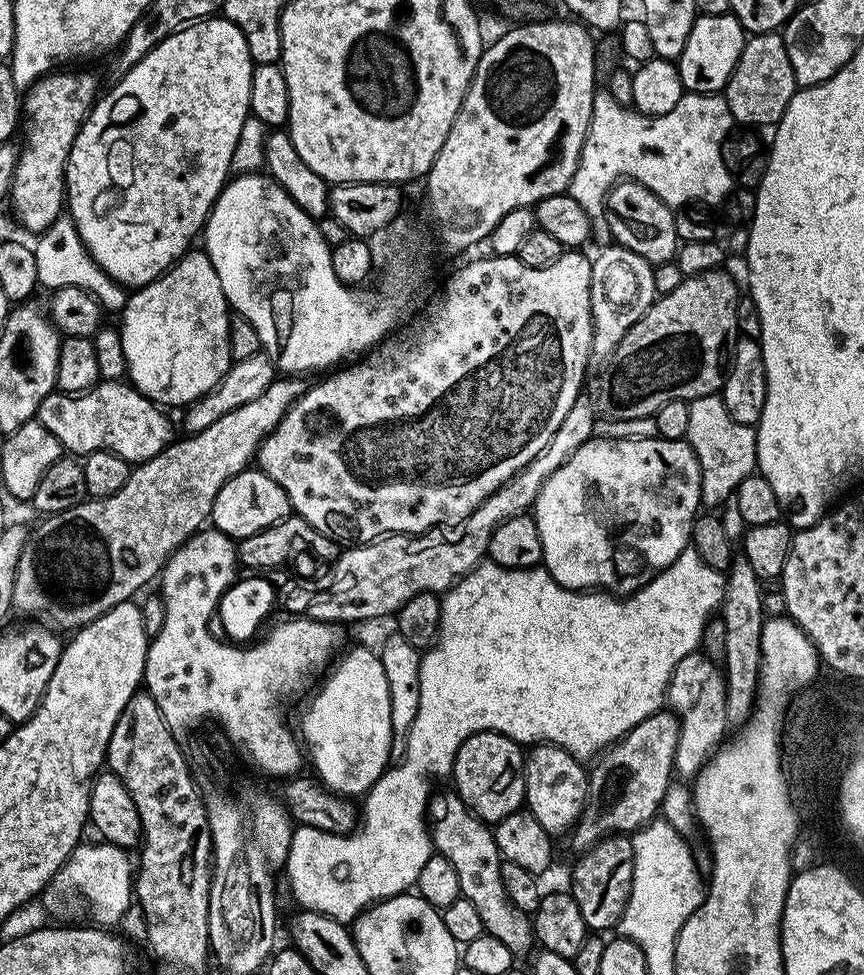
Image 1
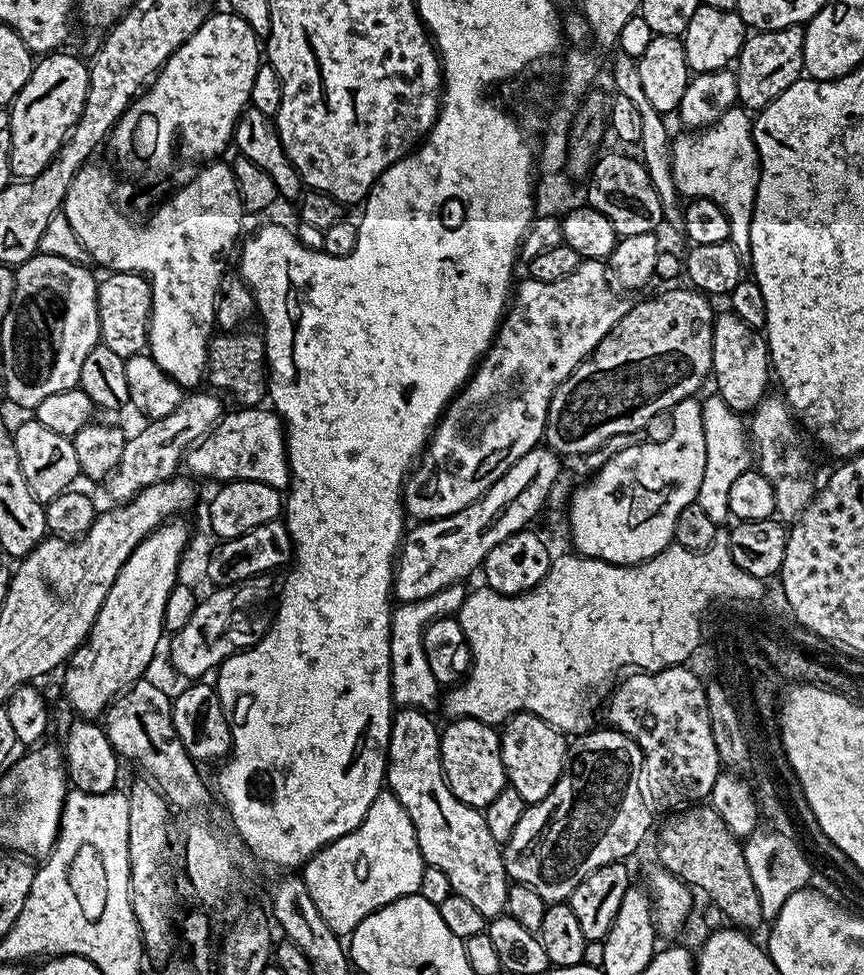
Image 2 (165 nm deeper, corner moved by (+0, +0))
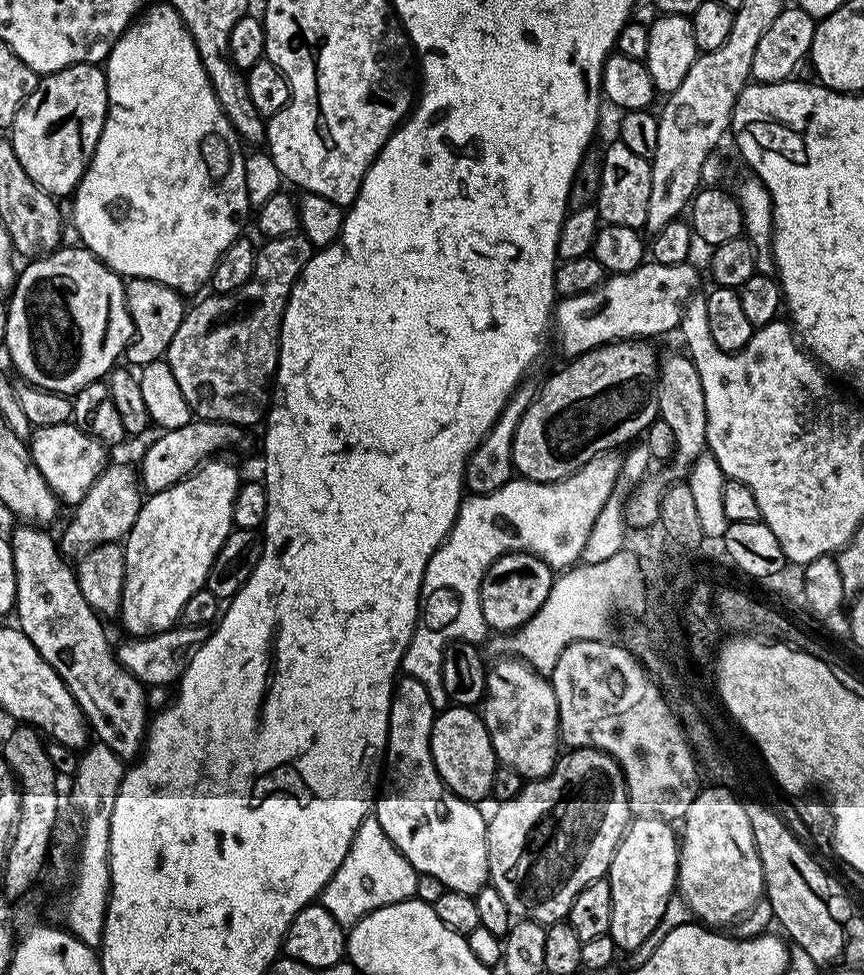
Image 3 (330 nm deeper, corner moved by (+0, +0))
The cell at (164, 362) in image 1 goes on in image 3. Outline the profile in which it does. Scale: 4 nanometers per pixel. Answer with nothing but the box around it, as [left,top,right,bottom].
[70,3,250,294]

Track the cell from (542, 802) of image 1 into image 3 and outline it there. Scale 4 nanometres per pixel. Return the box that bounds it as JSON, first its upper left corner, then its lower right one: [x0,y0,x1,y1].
[482,658,561,781]

